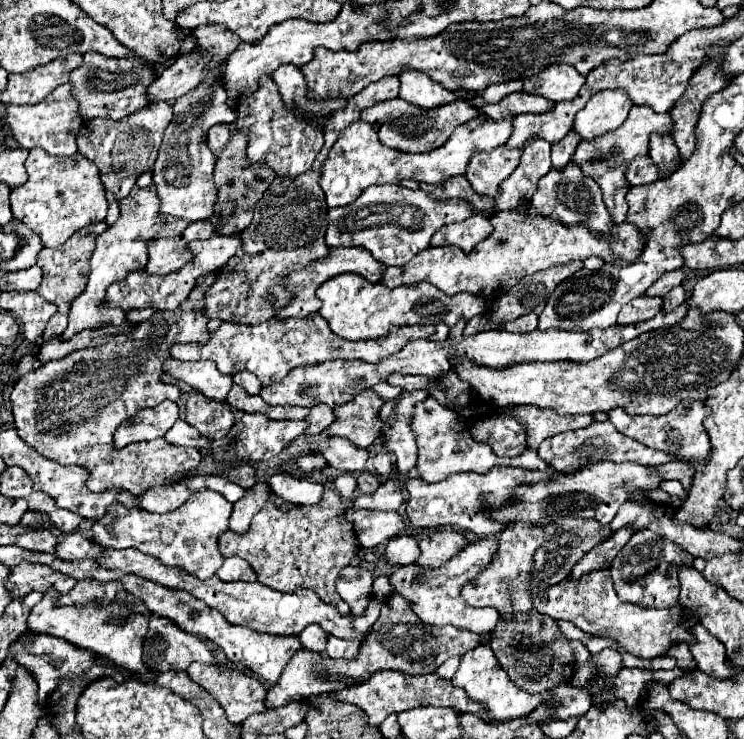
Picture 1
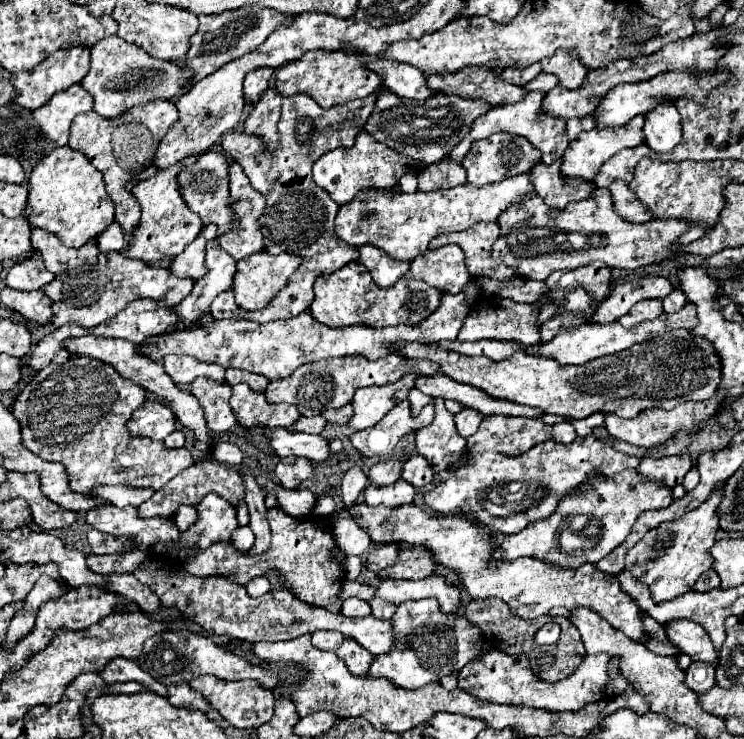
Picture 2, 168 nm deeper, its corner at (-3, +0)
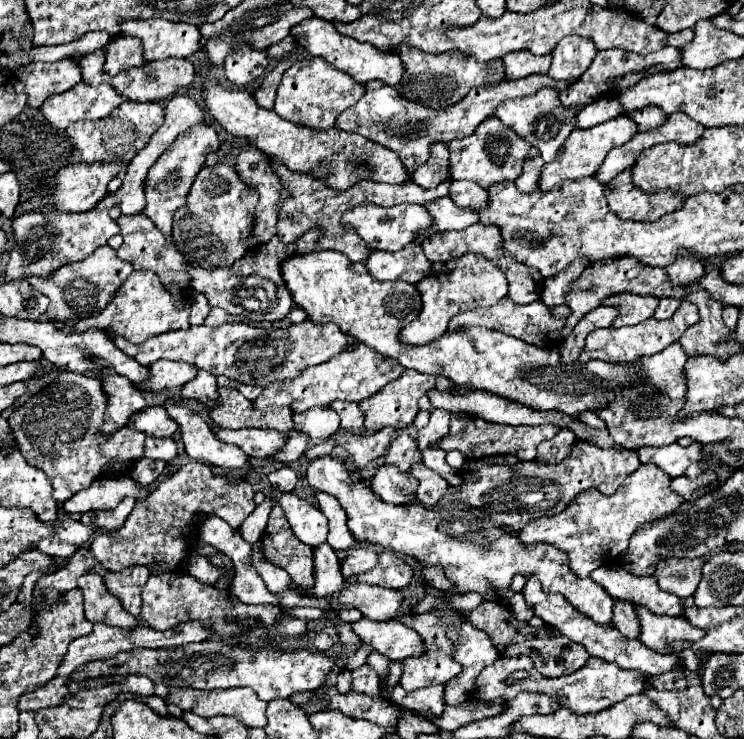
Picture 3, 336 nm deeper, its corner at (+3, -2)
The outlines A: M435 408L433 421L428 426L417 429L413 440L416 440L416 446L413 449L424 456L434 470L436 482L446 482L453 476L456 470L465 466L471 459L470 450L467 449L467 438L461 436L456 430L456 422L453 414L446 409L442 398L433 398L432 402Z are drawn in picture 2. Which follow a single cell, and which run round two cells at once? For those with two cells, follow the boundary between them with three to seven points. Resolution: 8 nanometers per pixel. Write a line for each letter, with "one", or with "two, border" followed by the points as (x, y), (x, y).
A: one

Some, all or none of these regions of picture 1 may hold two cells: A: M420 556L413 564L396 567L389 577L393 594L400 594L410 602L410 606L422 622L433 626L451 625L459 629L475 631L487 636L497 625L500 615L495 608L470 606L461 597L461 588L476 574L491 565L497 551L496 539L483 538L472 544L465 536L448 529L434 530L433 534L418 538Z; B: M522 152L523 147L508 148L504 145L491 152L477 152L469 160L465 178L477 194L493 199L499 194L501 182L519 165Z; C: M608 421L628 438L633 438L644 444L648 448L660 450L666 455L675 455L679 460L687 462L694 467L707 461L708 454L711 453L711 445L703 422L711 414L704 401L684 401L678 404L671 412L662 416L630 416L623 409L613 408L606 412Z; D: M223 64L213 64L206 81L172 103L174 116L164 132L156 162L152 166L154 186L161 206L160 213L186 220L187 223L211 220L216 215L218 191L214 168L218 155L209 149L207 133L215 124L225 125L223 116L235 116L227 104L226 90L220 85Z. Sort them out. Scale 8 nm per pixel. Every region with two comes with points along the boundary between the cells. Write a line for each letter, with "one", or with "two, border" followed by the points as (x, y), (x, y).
A: two, border (468, 545), (465, 545), (436, 568), (422, 568), (414, 562)
B: one
C: one
D: one

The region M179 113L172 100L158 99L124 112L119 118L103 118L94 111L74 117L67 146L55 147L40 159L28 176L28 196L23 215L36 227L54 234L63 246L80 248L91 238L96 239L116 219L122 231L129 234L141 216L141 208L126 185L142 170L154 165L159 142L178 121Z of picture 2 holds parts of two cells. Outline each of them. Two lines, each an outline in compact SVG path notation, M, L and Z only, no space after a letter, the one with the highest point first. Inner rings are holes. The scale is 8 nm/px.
M158 99L124 112L119 118L103 118L94 111L74 117L68 145L80 150L103 174L108 196L115 204L115 219L125 234L134 230L141 216L141 208L126 185L136 179L142 170L154 165L159 142L178 121L179 113L172 100Z
M70 146L55 147L47 153L47 156L40 159L28 176L27 186L28 196L23 211L24 217L31 228L36 227L51 232L60 239L63 246L82 247L91 238L96 239L115 219L115 204L108 196L103 174L92 165L85 154Z

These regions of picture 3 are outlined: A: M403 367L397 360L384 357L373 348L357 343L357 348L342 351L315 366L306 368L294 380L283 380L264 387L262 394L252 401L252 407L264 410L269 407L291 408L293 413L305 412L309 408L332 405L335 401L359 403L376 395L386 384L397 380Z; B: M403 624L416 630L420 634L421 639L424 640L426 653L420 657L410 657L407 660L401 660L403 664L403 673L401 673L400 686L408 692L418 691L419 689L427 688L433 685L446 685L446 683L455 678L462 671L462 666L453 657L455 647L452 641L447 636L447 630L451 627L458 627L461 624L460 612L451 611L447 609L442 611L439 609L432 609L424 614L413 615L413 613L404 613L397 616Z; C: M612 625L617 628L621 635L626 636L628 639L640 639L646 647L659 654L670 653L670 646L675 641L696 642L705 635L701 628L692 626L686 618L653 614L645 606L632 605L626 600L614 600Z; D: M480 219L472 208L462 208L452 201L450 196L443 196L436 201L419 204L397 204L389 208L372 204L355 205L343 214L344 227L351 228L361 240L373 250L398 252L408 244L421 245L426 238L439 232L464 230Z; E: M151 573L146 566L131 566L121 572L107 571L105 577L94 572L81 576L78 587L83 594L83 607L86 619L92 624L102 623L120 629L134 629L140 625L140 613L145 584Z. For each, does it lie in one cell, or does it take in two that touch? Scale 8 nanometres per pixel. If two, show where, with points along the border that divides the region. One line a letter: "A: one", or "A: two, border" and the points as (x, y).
A: one
B: one
C: two, border (635, 605), (634, 611), (639, 625), (639, 638)
D: two, border (424, 205), (423, 207), (430, 215), (431, 224), (422, 230), (414, 238), (413, 242)
E: two, border (104, 577), (107, 589), (132, 616), (139, 619)

